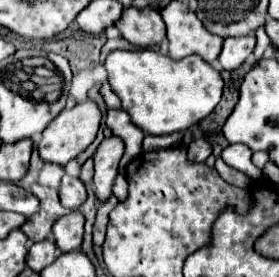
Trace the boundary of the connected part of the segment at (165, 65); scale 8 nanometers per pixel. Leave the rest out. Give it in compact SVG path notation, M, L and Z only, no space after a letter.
M116 50L112 52L104 68L108 70L108 80L114 90L114 94L122 100L122 108L130 114L132 122L146 134L172 134L172 132L182 132L200 120L204 120L220 102L222 98L222 88L224 80L218 70L214 70L208 62L204 62L198 54L186 56L182 60L172 60L170 56L164 56L154 50Z

